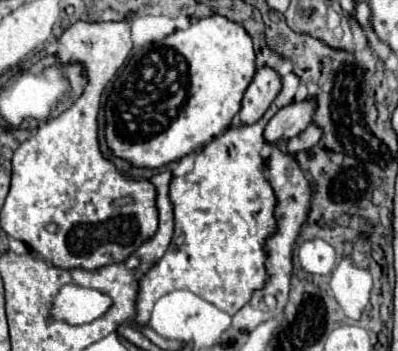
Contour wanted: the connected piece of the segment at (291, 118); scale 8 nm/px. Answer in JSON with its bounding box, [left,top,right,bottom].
[264,100,314,144]

